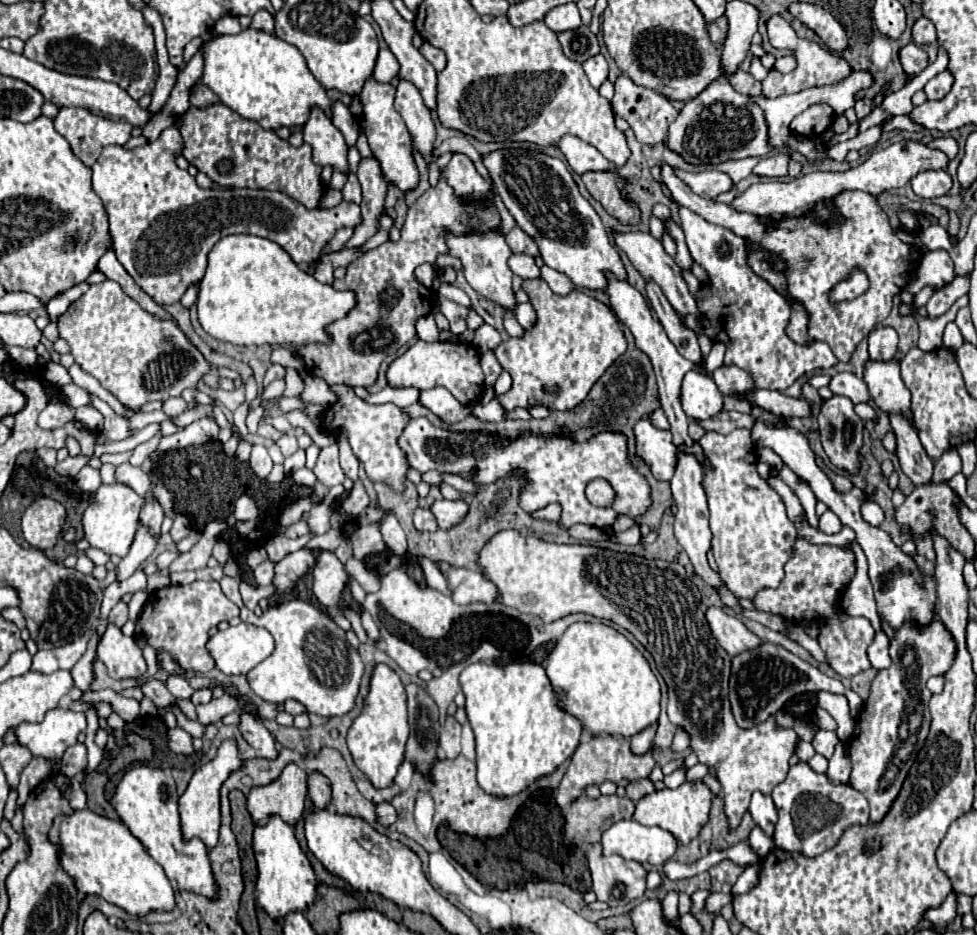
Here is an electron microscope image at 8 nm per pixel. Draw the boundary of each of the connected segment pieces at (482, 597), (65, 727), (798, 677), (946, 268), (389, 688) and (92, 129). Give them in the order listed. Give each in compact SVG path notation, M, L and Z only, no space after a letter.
M438 562L438 570L448 582L452 592L452 600L456 604L470 604L470 602L494 602L498 592L490 580L486 580L480 572L468 568L456 568L448 562Z
M54 708L46 714L40 724L20 724L14 734L22 746L26 746L34 756L44 756L48 760L62 758L64 750L76 744L76 736L86 730L86 716L80 712L70 712L66 708Z
M764 642L762 648L756 648L754 652L744 652L742 656L732 658L728 700L730 700L732 716L738 728L748 730L766 722L772 714L782 710L786 700L798 696L798 692L820 692L820 690L844 694L844 686L840 680L822 674L818 668L810 666L808 662L800 660L798 656L790 654L788 650L776 644Z
M936 250L926 254L920 260L920 266L916 272L912 272L912 280L906 284L906 292L918 294L924 286L932 286L934 290L944 288L956 278L954 272L954 262L946 250Z
M376 664L370 676L370 692L364 700L364 708L348 730L348 750L354 758L354 764L368 776L368 780L376 788L386 788L392 784L396 770L404 758L406 738L408 738L408 718L406 718L404 684L390 666Z
M60 108L54 128L70 142L76 158L98 158L102 148L128 142L132 126L126 122L94 116L84 108Z

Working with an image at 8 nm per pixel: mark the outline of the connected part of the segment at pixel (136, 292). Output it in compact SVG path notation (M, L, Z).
M106 248L106 252L104 252L102 258L98 260L98 270L100 270L108 280L118 282L128 296L136 298L138 304L142 304L142 308L146 308L146 310L152 312L154 316L170 318L170 314L166 314L164 308L158 308L158 304L154 304L154 302L150 300L150 296L146 296L146 294L138 288L138 284L134 282L134 278L132 278L132 276L124 270L124 266L118 262L118 258L116 258L116 254L114 254L112 248Z

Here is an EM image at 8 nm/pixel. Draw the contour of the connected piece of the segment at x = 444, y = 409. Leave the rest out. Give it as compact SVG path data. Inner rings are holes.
M432 388L432 390L424 390L420 394L420 404L426 406L428 410L432 410L436 416L440 416L444 422L454 424L458 420L464 420L468 414L468 408L464 404L460 404L450 390L446 388Z

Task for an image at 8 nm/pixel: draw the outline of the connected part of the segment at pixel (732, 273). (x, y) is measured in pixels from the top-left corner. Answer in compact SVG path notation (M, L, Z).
M680 208L680 220L694 262L698 262L710 276L710 282L702 286L702 296L698 298L700 324L696 324L694 316L688 316L684 324L698 334L724 342L728 348L724 364L734 364L750 372L756 386L768 390L784 390L810 370L832 368L838 364L832 348L826 342L800 346L786 336L784 328L790 320L786 298L778 296L770 284L750 272L746 264L744 240L740 236L724 226L704 220L688 208Z

